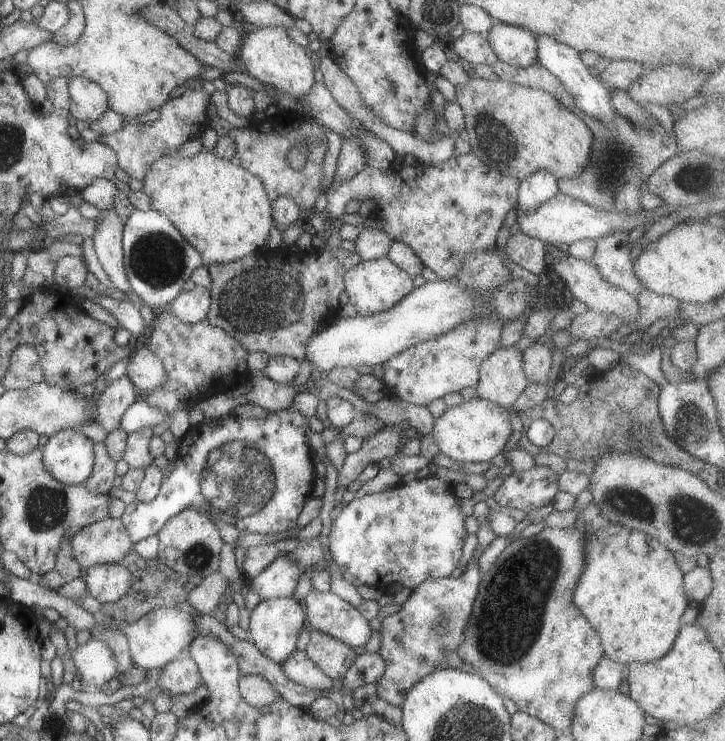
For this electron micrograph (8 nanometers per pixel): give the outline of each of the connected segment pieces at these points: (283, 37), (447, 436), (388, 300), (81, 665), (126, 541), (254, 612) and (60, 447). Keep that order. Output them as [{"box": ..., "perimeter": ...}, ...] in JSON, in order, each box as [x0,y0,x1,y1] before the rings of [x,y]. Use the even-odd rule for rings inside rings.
[{"box":[238,26,313,99],"perimeter":[[[266,26],[246,32],[238,50],[242,70],[251,78],[267,84],[293,98],[300,99],[313,86],[313,60],[281,27]]]},{"box":[432,397,511,462],"perimeter":[[[475,397],[463,400],[456,406],[447,406],[445,412],[432,424],[433,442],[439,452],[453,462],[488,462],[503,452],[503,446],[511,435],[509,413],[509,409],[500,407],[497,403]]]},{"box":[343,256,414,315],"perimeter":[[[386,256],[373,260],[359,261],[354,267],[348,268],[343,277],[344,290],[348,294],[348,301],[356,314],[370,315],[374,312],[392,307],[414,288],[412,278],[403,270],[399,270]]]},{"box":[70,638,118,690],"perimeter":[[[90,638],[83,645],[70,651],[80,680],[92,690],[101,687],[118,674],[118,662],[105,641]]]},{"box":[70,516,133,569],"perimeter":[[[109,516],[81,528],[70,544],[74,560],[85,569],[118,563],[133,546],[121,519]]]},{"box":[247,596,306,664],"perimeter":[[[291,596],[263,599],[250,610],[247,640],[251,641],[263,656],[280,664],[295,650],[296,638],[301,626],[306,625],[305,622],[304,607],[296,598]]]},{"box":[40,430,93,484],"perimeter":[[[58,430],[40,446],[42,463],[46,471],[63,484],[84,483],[93,466],[92,444],[79,430]]]}]

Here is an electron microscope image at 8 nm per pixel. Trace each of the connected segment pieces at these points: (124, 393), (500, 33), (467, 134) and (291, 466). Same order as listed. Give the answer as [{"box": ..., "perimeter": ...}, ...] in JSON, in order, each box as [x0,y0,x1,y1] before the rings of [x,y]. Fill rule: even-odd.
[{"box":[95,373,140,432],"perimeter":[[[124,373],[117,379],[107,383],[100,397],[96,400],[95,422],[106,432],[119,428],[122,414],[134,403],[140,394]]]},{"box":[485,22,536,67],"perimeter":[[[497,22],[485,37],[496,58],[505,64],[524,67],[536,62],[536,35],[530,30]]]},{"box":[454,75,592,182],"perimeter":[[[474,75],[465,81],[465,84],[455,87],[454,95],[464,116],[462,135],[468,140],[470,151],[487,168],[494,168],[502,175],[521,182],[528,174],[541,170],[549,171],[556,180],[568,179],[580,175],[586,165],[592,141],[591,131],[585,126],[584,120],[566,109],[549,93],[499,78],[487,80]]]},{"box":[200,408,317,534],"perimeter":[[[289,408],[269,413],[262,419],[241,419],[233,415],[225,415],[219,418],[203,418],[200,423],[201,428],[217,428],[217,432],[213,432],[213,440],[209,440],[209,444],[205,444],[205,448],[219,448],[219,464],[223,464],[225,474],[235,472],[235,480],[243,480],[243,460],[231,458],[231,446],[235,440],[241,440],[241,444],[249,444],[249,448],[261,448],[261,452],[273,452],[273,500],[269,500],[269,504],[265,504],[265,508],[261,508],[261,512],[253,512],[253,508],[251,508],[249,516],[241,516],[241,518],[233,520],[233,526],[237,527],[239,531],[246,530],[259,534],[275,534],[275,532],[296,526],[296,518],[299,516],[305,501],[311,496],[314,480],[317,478],[315,471],[313,471],[312,449],[307,444],[307,437],[305,437],[308,417],[304,417],[298,411]]]}]

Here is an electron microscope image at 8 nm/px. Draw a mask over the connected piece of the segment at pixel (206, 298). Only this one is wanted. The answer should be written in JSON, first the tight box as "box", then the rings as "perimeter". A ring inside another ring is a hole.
{"box":[153,286,210,323],"perimeter":[[[194,286],[192,290],[180,292],[165,308],[153,309],[156,313],[171,311],[184,323],[194,323],[206,318],[210,305],[210,290]]]}

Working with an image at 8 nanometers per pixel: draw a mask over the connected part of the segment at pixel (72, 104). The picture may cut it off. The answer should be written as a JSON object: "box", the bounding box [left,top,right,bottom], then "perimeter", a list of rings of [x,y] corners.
{"box":[68,77,108,122],"perimeter":[[[83,77],[68,79],[68,114],[70,121],[93,122],[108,109],[108,100],[102,88]]]}

